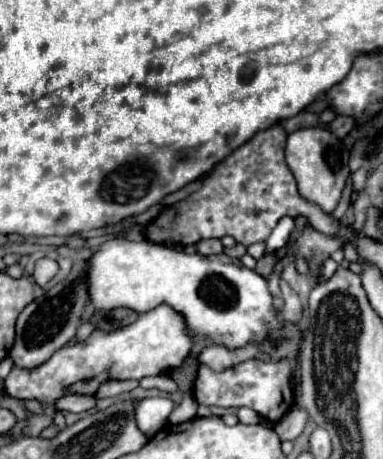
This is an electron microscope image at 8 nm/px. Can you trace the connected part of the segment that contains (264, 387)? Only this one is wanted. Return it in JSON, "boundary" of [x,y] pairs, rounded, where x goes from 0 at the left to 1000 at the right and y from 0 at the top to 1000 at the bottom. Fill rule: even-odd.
{"boundary":[[[642,784],[580,810],[564,810],[533,793],[517,802],[517,819],[507,832],[507,867],[527,885],[580,885],[580,889],[627,889],[648,885],[668,893],[684,911],[721,924],[768,880],[768,845],[762,845],[762,789],[684,789],[684,784]]]}

